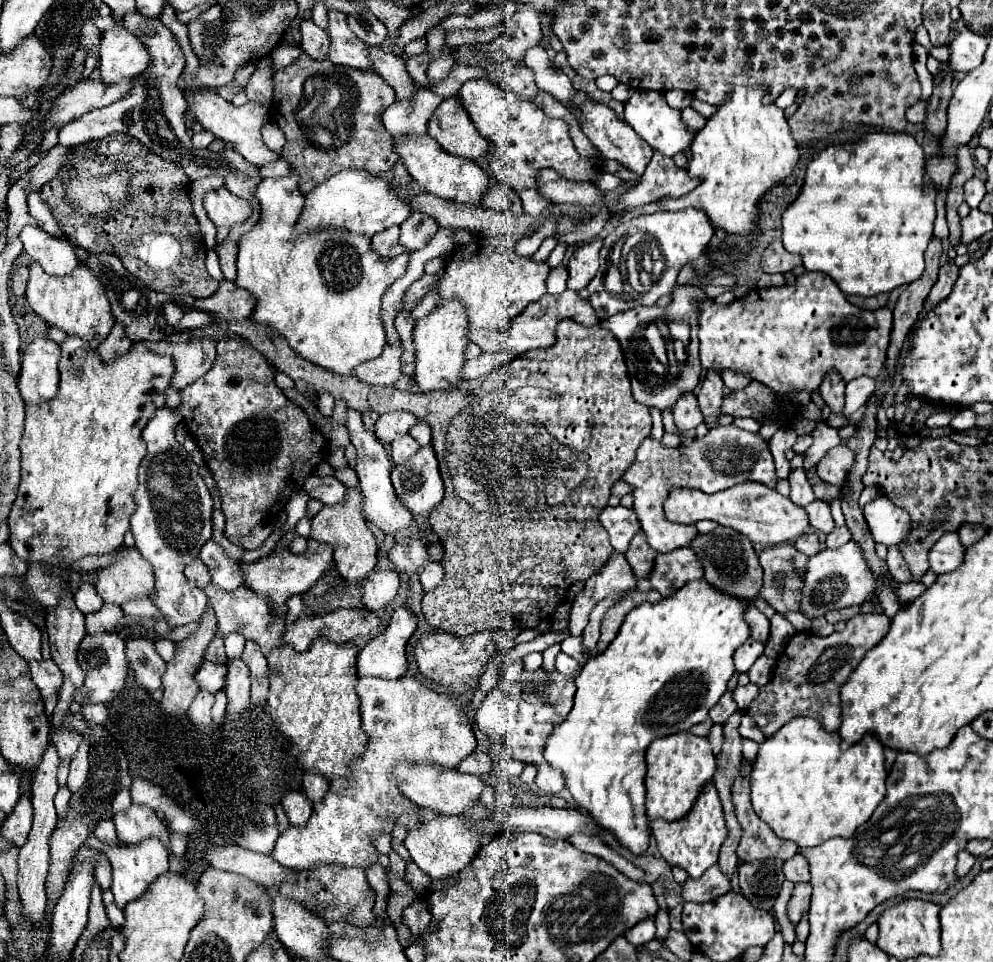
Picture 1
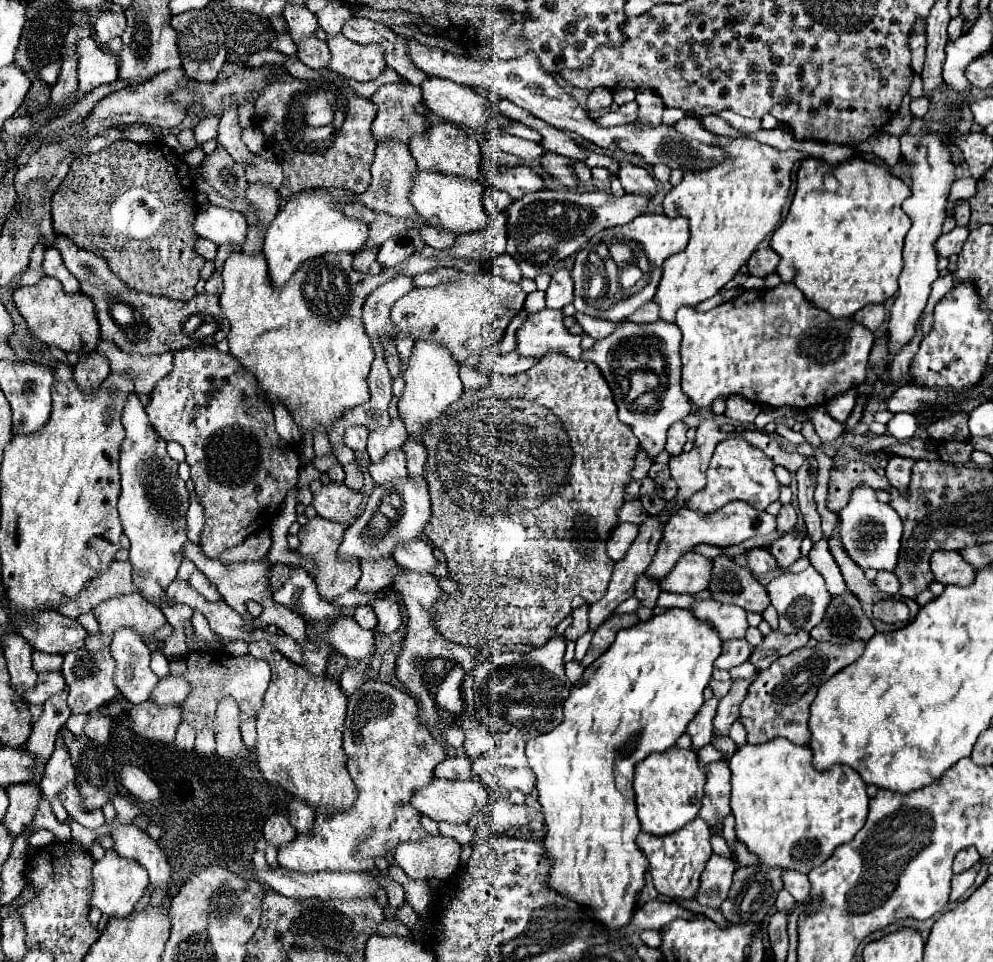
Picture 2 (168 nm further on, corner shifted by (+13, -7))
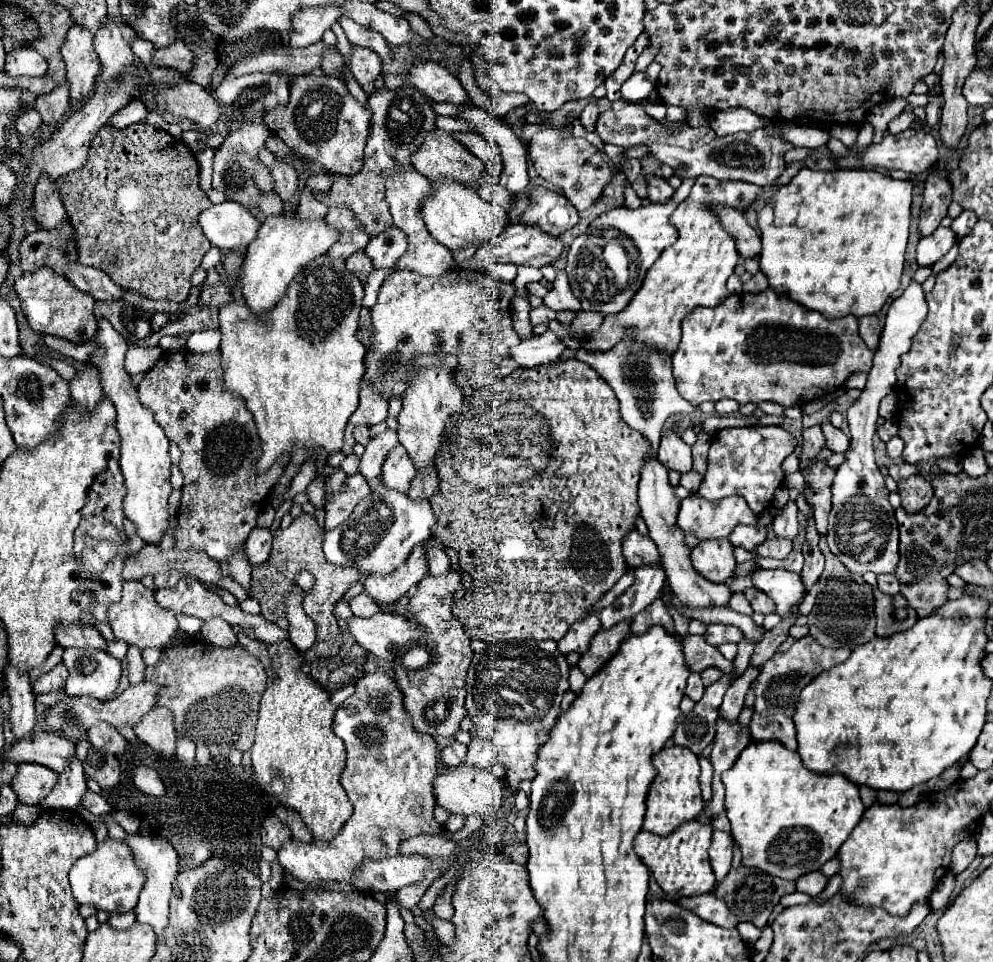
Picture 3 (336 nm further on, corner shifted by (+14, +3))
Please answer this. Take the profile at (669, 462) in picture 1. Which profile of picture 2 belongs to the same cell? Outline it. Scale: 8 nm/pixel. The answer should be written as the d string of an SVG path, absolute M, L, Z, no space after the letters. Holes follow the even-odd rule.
M725 439L715 447L715 453L711 457L709 469L707 469L707 485L693 493L689 501L685 501L687 509L697 509L703 513L711 513L729 501L741 499L753 505L759 511L765 511L769 503L779 499L779 481L773 473L775 463L765 457L763 451L749 445L743 439Z

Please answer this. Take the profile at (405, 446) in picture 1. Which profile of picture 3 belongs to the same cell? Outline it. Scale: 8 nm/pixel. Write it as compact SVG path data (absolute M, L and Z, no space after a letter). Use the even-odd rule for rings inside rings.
M402 445L394 447L394 451L390 451L390 455L382 465L384 485L396 491L408 491L414 477L416 477L416 471L414 471L414 465L410 463L410 457L406 455L406 449Z

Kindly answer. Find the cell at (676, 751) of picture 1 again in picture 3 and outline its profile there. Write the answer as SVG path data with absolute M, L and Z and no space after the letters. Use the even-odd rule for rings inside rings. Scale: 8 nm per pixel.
M678 745L658 751L652 757L652 763L656 767L658 775L656 775L654 783L650 785L650 793L648 793L648 801L646 801L646 817L644 817L642 829L648 833L654 833L654 835L670 835L682 823L696 819L704 807L702 797L700 797L700 781L698 781L700 763L698 763L698 757L690 749L678 747Z

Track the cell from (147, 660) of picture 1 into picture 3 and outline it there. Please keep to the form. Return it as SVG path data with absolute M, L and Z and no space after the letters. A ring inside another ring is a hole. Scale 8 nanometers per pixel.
M130 647L128 649L128 663L130 663L130 673L128 673L128 679L130 683L140 683L144 679L144 661L142 661L142 655L136 647Z

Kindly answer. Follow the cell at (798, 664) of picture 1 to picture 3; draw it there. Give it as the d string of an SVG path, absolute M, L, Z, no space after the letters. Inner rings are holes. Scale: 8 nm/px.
M810 635L796 641L788 651L784 653L774 653L770 661L764 663L762 673L754 681L754 693L756 693L756 703L754 703L754 715L750 721L750 731L754 741L778 741L786 749L796 751L796 731L794 731L794 721L792 721L792 711L794 703L798 701L800 691L822 671L844 663L850 657L848 647L840 649L830 649L818 645Z

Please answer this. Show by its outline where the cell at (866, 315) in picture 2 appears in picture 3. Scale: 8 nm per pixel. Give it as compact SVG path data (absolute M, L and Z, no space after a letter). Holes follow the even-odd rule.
M868 315L868 317L860 319L860 337L864 339L864 343L870 351L878 349L880 335L882 335L882 325L880 325L878 315Z

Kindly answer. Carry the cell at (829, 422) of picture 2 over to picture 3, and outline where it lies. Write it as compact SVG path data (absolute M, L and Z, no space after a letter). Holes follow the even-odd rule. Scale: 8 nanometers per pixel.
M828 419L822 423L822 431L824 431L824 435L826 435L826 447L828 447L832 453L844 453L844 451L848 449L848 437L846 437L840 429L832 427Z

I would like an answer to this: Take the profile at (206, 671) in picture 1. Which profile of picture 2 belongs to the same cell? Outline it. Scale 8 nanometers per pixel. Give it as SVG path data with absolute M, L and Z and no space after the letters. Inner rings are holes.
M167 675L153 689L151 701L155 701L157 705L181 705L189 695L191 695L191 685L185 677Z

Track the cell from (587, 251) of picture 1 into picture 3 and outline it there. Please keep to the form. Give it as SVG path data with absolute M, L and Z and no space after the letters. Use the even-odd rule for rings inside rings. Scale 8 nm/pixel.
M564 271L558 273L552 291L548 291L548 295L544 297L544 305L550 307L550 309L554 309L554 311L572 311L574 317L582 313L582 305L580 305L580 301L572 295Z

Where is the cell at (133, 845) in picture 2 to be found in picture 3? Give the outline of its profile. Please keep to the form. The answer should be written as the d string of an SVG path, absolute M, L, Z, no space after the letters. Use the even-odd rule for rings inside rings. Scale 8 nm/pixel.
M128 835L126 839L128 847L134 851L136 855L136 863L144 869L146 873L146 885L140 893L140 901L136 905L136 919L140 923L148 923L152 925L154 933L156 933L156 941L162 941L162 931L168 925L168 903L170 903L170 895L172 895L172 883L178 875L178 853L174 851L174 847L162 839L162 837L142 837L142 835Z

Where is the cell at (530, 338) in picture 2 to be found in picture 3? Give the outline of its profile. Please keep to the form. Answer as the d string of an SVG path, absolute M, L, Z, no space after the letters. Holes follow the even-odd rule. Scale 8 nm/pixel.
M540 305L536 309L530 309L530 323L532 325L540 325L540 323L548 323L556 319L556 313L552 309L548 309L546 305Z

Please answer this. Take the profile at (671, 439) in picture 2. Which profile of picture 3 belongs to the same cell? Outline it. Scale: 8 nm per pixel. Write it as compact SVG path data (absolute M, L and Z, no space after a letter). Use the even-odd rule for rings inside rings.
M668 429L666 435L662 437L660 449L658 449L658 461L666 469L678 471L680 475L684 475L692 469L690 447L680 439L680 435L674 429Z

